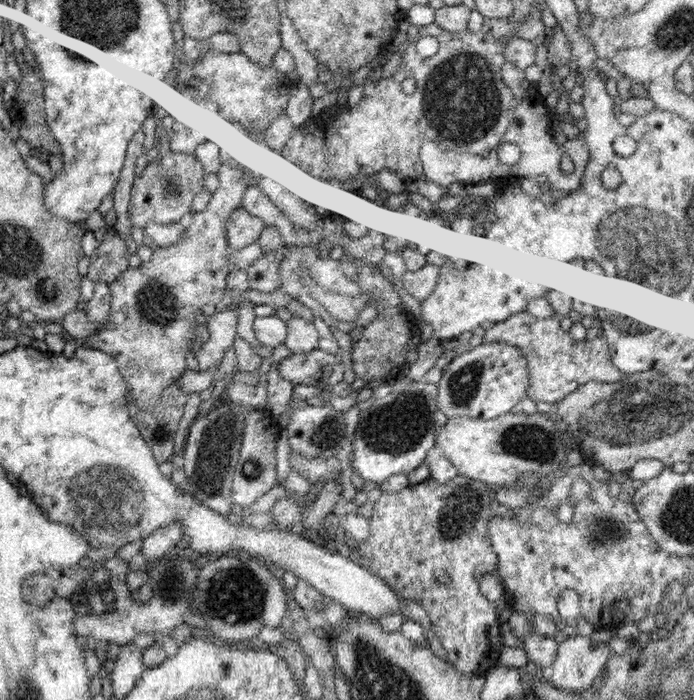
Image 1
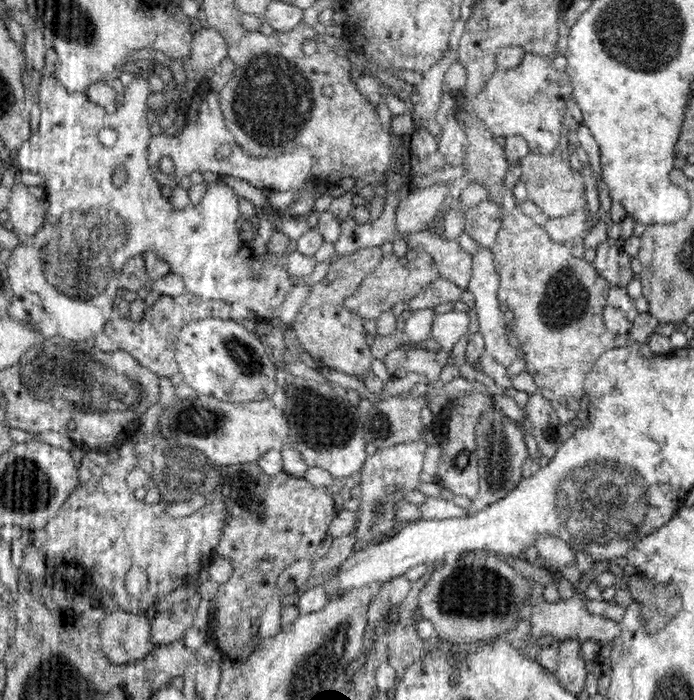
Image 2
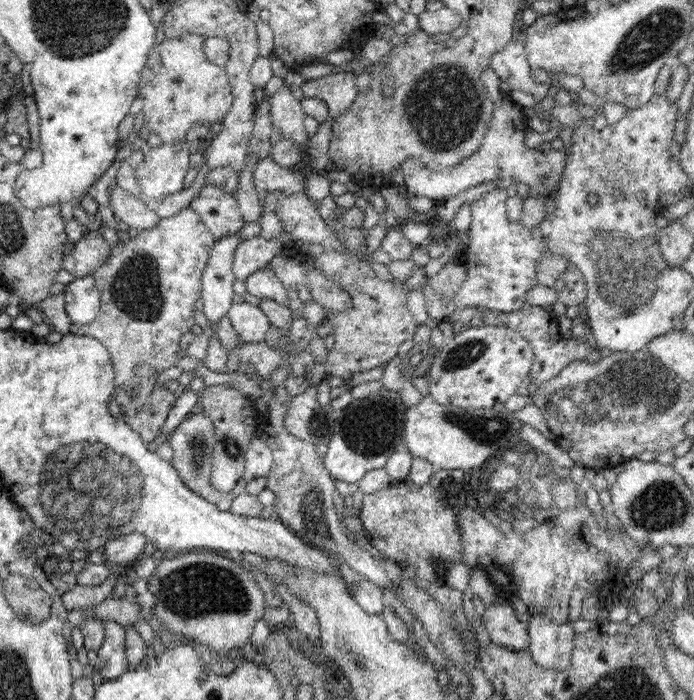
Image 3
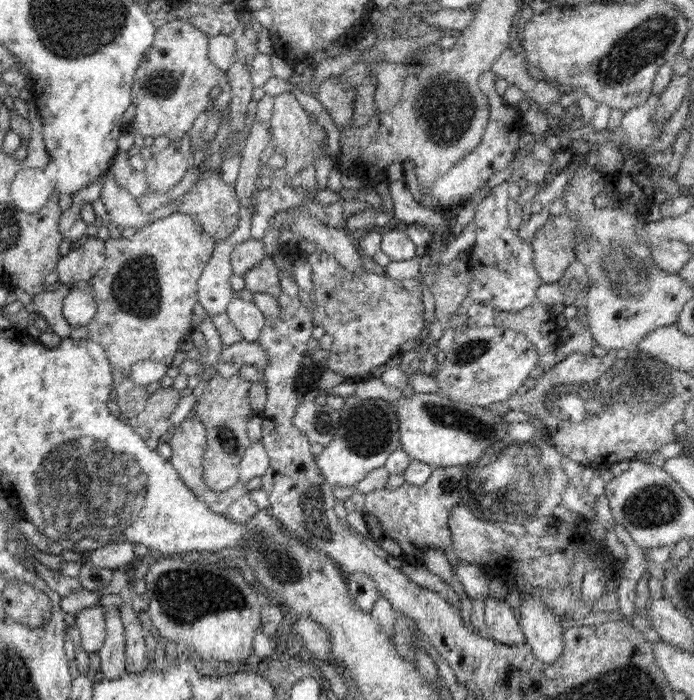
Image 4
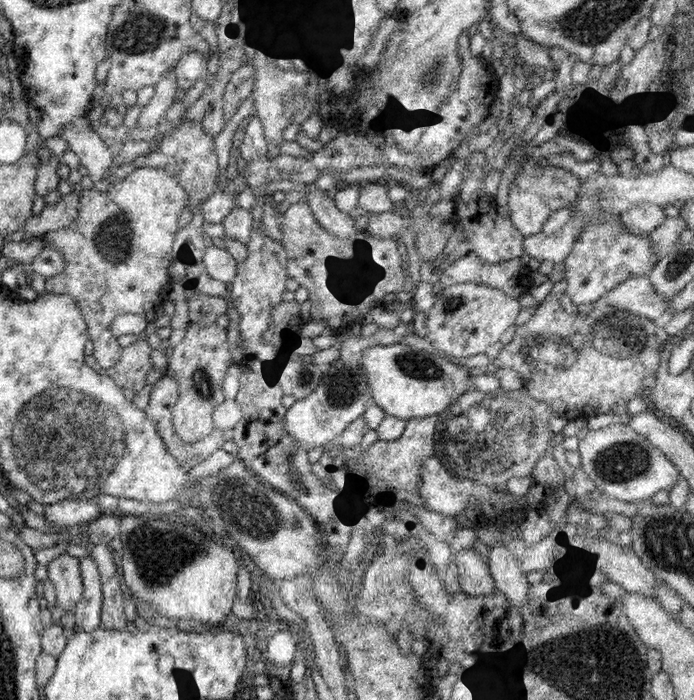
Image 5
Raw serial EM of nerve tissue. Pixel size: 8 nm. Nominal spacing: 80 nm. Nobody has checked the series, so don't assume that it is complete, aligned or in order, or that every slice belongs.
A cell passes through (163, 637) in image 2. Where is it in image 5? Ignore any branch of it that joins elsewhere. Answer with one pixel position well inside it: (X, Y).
(474, 575)

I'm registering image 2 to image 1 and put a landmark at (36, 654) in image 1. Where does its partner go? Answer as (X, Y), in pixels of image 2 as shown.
(664, 660)

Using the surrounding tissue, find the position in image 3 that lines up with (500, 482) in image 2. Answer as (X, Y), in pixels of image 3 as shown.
(193, 475)

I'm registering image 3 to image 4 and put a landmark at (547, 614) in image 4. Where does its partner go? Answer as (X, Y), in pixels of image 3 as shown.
(547, 614)

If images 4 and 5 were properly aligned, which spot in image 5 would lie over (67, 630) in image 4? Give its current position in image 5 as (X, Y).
(43, 582)

